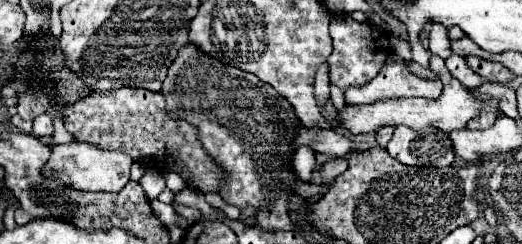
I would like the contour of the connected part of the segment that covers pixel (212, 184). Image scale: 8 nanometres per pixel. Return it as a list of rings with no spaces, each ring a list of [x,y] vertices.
[[[121,87],[103,93],[91,91],[91,95],[75,101],[63,111],[63,123],[75,141],[85,141],[107,151],[129,151],[133,161],[147,157],[159,173],[175,171],[185,179],[187,187],[203,193],[219,193],[219,169],[211,163],[207,151],[203,151],[197,129],[185,119],[167,115],[165,97],[161,93],[135,87]]]

